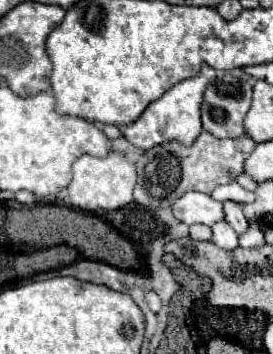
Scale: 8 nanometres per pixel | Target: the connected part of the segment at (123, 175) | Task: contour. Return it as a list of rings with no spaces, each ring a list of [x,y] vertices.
[[[110,152],[106,158],[82,156],[72,166],[72,182],[68,186],[68,202],[74,208],[86,212],[98,210],[118,210],[132,202],[132,190],[136,186],[136,168],[130,164],[124,154]]]

